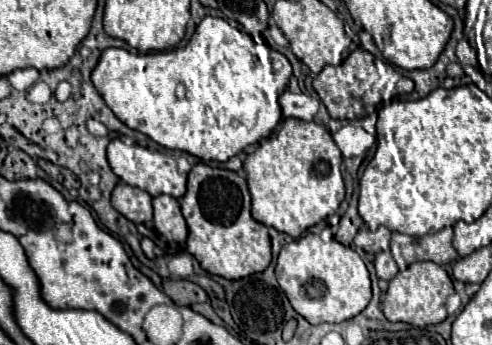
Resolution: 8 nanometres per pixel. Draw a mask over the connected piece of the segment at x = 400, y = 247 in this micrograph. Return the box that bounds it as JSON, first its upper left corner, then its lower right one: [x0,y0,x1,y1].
[390,228,458,271]

